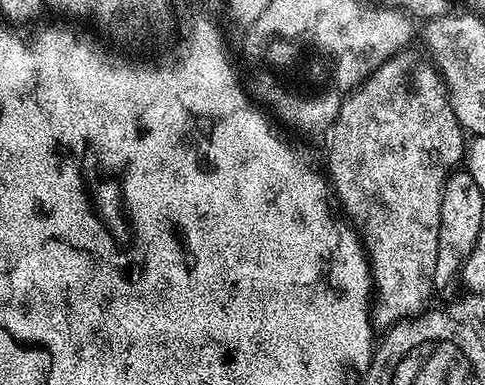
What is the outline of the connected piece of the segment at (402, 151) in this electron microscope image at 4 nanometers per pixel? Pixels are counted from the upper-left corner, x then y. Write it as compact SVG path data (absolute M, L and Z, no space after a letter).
M412 49L399 51L390 57L349 94L352 95L349 99L347 97L343 100L340 116L337 117L336 123L330 130L332 140L328 143L328 171L326 170L326 175L330 180L331 190L334 192L339 206L340 203L344 206L345 212L343 211L343 214L354 224L358 238L364 244L364 254L368 257L368 266L372 268L372 286L375 295L375 306L371 308L370 314L373 324L377 328L381 327L381 329L393 327L394 324L401 321L407 321L412 316L421 314L429 306L428 298L431 297L432 291L434 292L434 265L438 261L438 229L440 228L440 214L442 213L444 180L448 178L451 172L461 166L466 155L466 132L460 126L457 108L448 100L439 70L427 58L425 59L420 55L415 55Z

